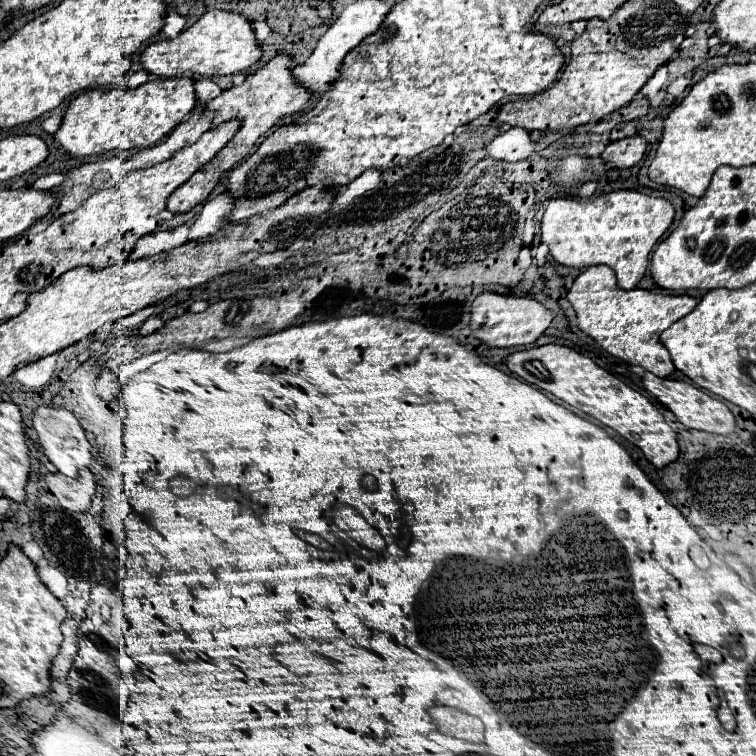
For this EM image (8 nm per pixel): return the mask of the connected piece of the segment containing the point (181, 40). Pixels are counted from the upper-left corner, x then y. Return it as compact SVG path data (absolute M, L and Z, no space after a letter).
M212 9L204 13L192 27L182 31L176 39L166 39L158 43L150 43L142 57L140 63L142 67L158 77L176 77L176 75L232 75L238 71L248 69L262 57L262 49L256 41L252 23L240 15L240 13L230 13L222 9Z

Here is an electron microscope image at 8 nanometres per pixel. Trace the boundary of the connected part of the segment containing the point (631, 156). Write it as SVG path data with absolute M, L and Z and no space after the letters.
M640 135L624 137L620 141L608 143L606 149L604 149L604 153L602 153L602 159L606 163L612 163L618 169L626 169L626 167L636 165L644 157L646 147L648 147L648 143Z

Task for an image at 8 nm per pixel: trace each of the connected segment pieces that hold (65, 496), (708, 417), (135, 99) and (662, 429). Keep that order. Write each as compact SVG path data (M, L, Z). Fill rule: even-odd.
M84 469L84 477L66 477L62 473L46 475L48 489L56 495L60 505L68 511L88 511L94 495L94 475Z
M646 373L642 377L642 383L646 387L648 393L652 393L664 407L668 407L680 423L684 423L688 429L698 429L698 431L706 431L706 433L732 433L736 427L734 415L732 411L726 407L726 403L722 403L720 399L714 399L712 395L704 393L702 389L694 387L692 383L686 381L672 381L672 379L660 379L652 373Z
M190 77L154 79L136 89L90 89L70 101L56 141L74 157L100 155L106 151L124 151L152 147L162 141L196 105L194 81Z
M542 345L508 355L506 365L526 383L556 395L558 399L570 403L572 407L584 411L586 415L598 419L602 425L620 433L624 439L640 447L640 451L654 467L662 469L672 461L676 461L678 457L676 433L664 421L660 411L644 395L630 389L626 383L622 383L606 369L598 367L590 357L564 345Z

